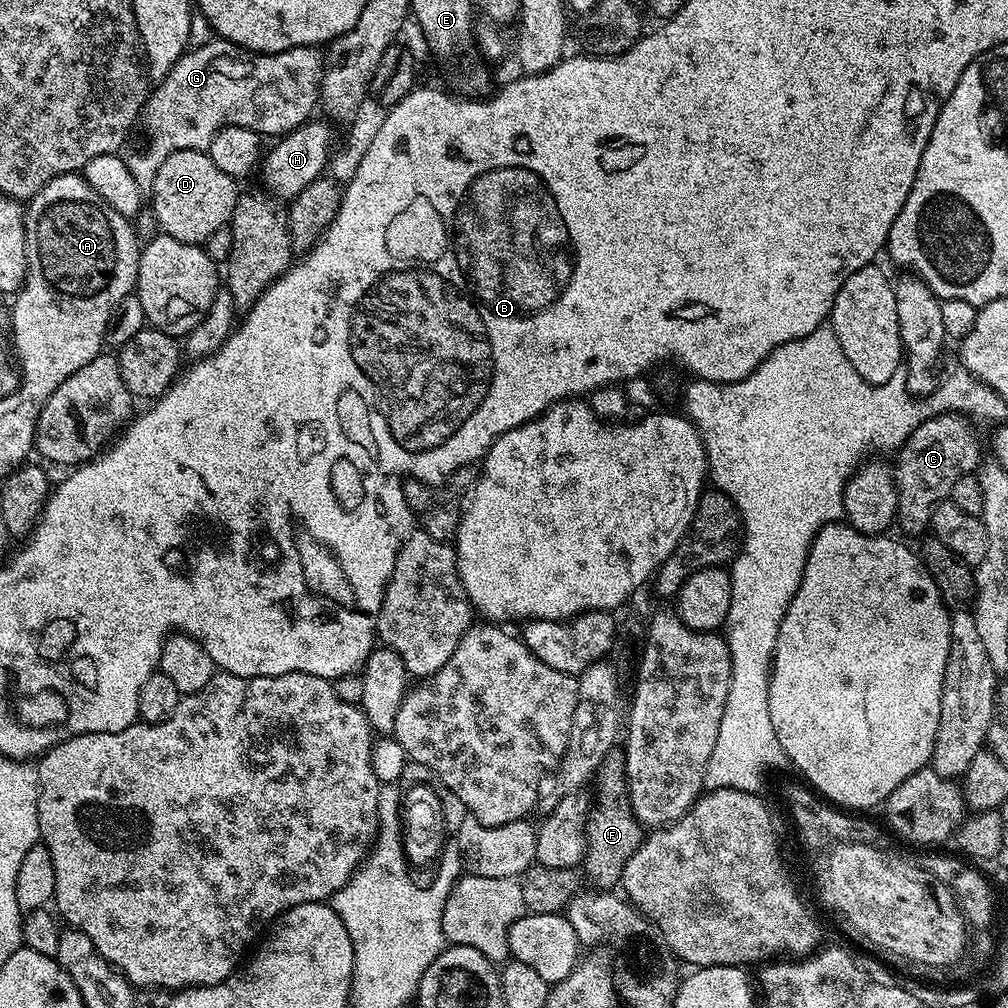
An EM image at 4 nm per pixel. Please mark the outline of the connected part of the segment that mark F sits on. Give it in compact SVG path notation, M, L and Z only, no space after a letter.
M610 754L602 762L599 772L594 777L594 785L596 784L596 796L594 792L594 803L591 805L588 814L588 826L585 828L586 834L586 850L584 851L584 859L582 861L583 875L593 880L595 887L600 890L612 890L620 883L620 875L626 866L626 862L640 848L640 843L644 841L646 835L645 829L642 827L636 815L632 813L632 807L628 801L628 779L624 773L624 758L620 754Z

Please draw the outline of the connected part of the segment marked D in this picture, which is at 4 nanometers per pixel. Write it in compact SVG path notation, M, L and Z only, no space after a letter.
M186 146L170 154L170 158L158 166L158 174L150 189L150 212L158 228L160 224L159 231L163 235L178 242L203 245L214 230L229 227L238 199L236 188L237 181L222 174L207 151Z

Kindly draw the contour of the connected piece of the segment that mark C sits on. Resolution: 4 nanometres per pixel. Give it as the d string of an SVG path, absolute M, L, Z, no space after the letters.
M946 412L939 416L932 416L928 420L923 420L912 432L912 435L900 445L898 449L900 457L894 460L896 494L898 496L896 518L899 527L904 527L908 532L920 532L923 528L925 531L932 523L934 510L941 502L951 497L954 482L958 482L960 476L975 473L981 467L980 444L976 441L971 426L973 427L963 415Z

